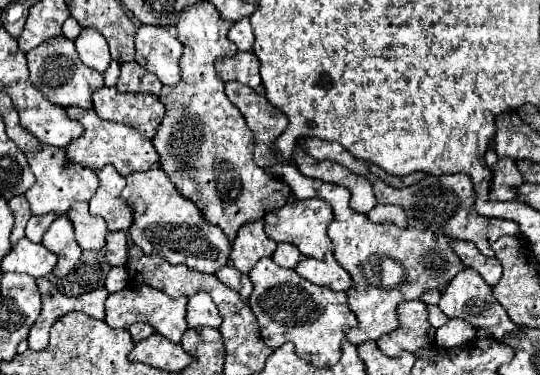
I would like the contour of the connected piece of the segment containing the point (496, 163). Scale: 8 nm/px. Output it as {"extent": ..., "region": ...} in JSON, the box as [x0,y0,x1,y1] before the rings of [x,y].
{"extent":[485,148,523,200],"region":[[[489,148],[485,154],[485,162],[493,172],[489,186],[489,200],[513,200],[517,186],[523,184],[523,178],[515,166],[515,160],[497,158],[497,154]]]}

